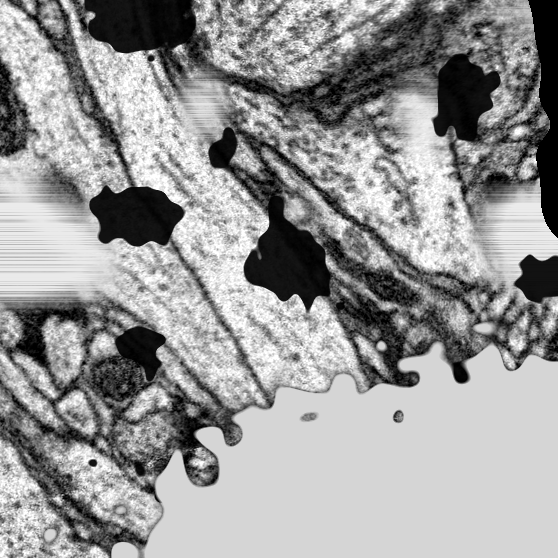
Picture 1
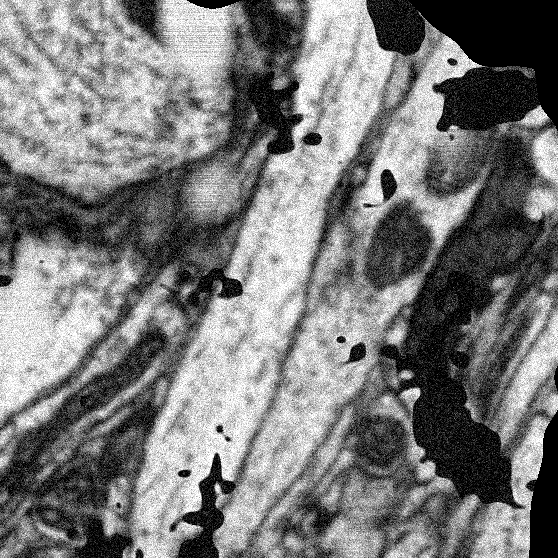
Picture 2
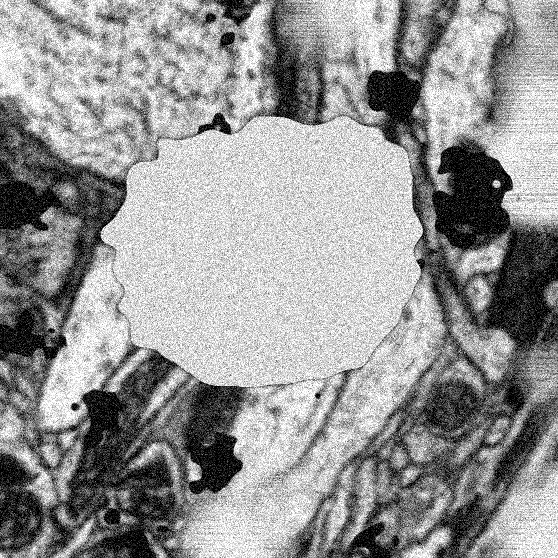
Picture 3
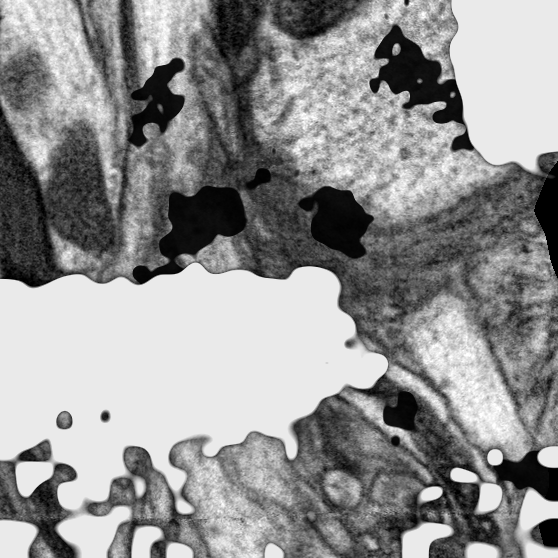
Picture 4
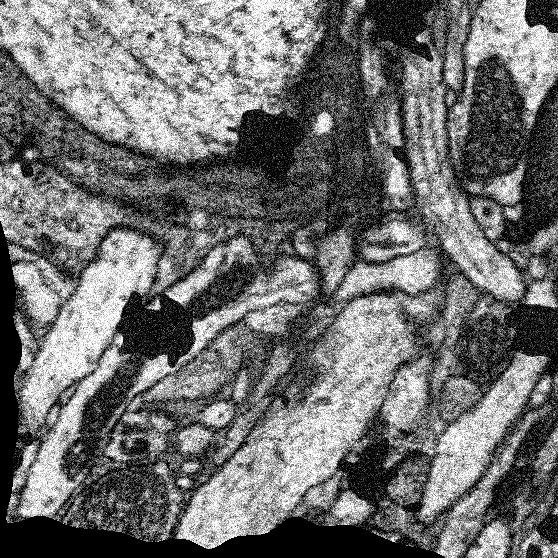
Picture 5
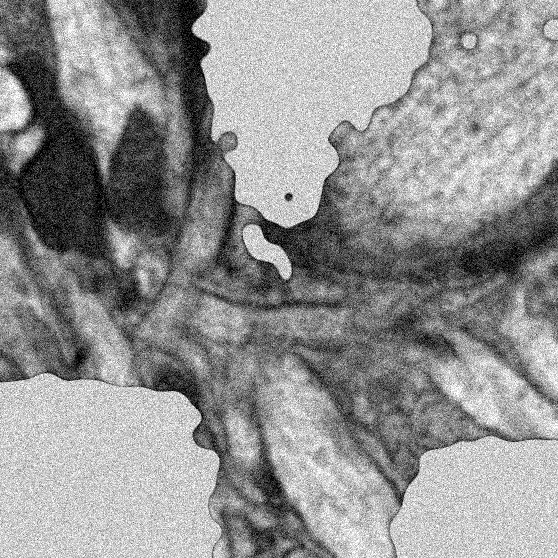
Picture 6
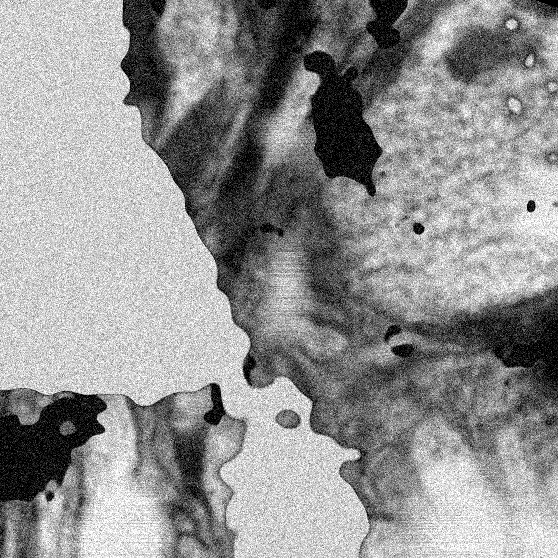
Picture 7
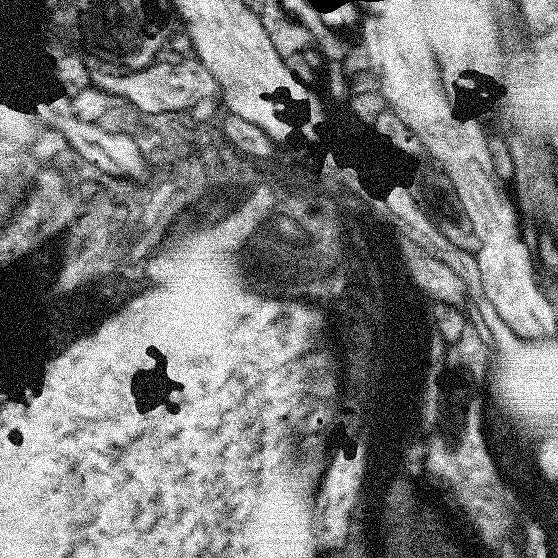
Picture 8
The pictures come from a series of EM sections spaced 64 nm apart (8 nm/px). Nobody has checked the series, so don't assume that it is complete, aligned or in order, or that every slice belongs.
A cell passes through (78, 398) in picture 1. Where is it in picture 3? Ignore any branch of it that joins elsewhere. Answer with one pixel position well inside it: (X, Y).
(500, 430)

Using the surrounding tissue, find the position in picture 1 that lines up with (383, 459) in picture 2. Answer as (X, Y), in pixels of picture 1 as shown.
(119, 393)

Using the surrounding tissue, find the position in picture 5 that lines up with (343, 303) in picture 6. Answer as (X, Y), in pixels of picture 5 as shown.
(302, 259)

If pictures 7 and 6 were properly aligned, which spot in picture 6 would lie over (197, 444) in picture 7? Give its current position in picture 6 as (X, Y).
(267, 465)

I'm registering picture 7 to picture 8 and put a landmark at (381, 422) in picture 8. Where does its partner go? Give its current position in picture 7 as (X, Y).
(256, 157)

